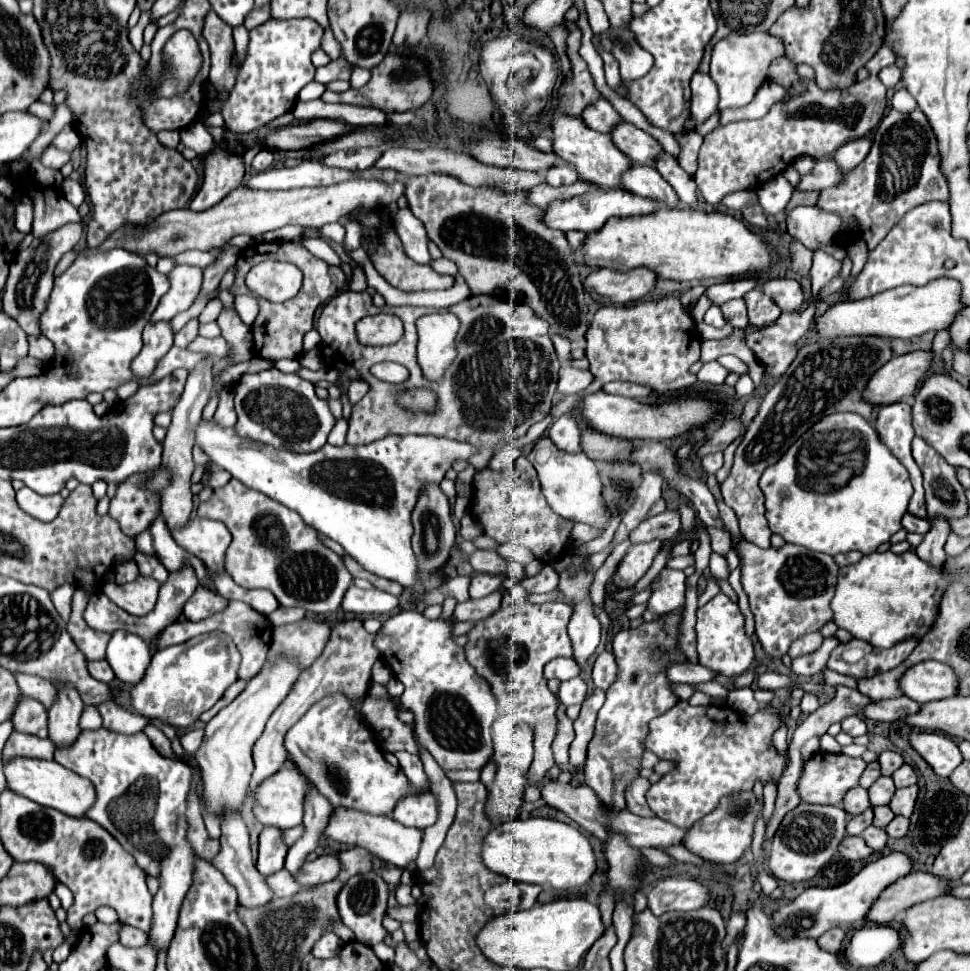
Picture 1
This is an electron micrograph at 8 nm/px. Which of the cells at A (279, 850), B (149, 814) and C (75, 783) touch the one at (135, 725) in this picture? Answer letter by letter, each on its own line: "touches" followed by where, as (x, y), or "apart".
A: apart
B: touches (121, 733)
C: apart

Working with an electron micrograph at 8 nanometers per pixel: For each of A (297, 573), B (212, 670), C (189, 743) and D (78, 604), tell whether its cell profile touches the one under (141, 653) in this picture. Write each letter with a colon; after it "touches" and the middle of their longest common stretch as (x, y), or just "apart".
A: apart
B: touches (146, 669)
C: apart
D: touches (106, 645)

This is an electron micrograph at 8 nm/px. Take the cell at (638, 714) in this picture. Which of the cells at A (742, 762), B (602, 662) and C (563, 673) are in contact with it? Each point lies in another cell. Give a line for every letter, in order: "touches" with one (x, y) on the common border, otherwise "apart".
A: touches (656, 717)
B: touches (616, 666)
C: apart

